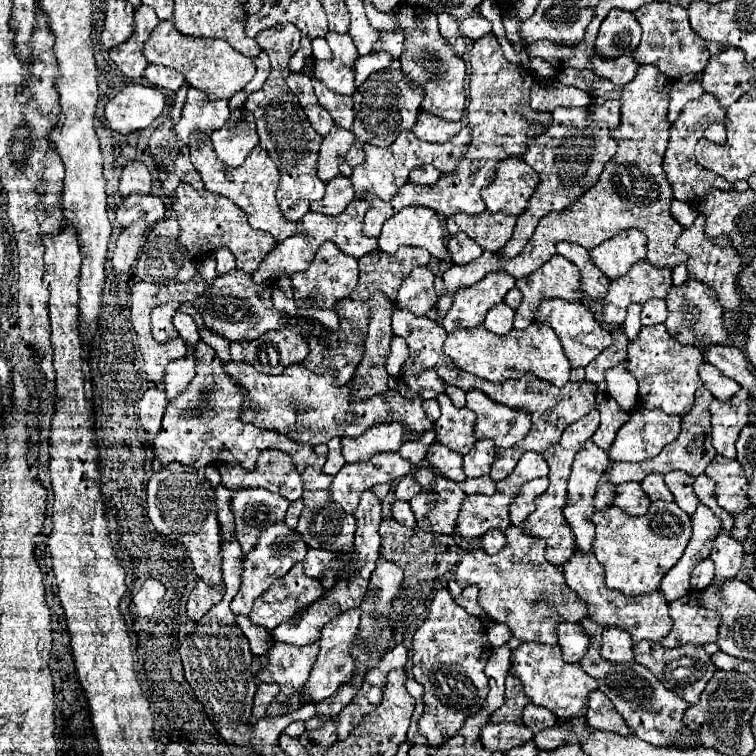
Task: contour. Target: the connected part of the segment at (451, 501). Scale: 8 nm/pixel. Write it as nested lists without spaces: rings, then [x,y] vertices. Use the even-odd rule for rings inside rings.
[[[417,467],[413,471],[413,479],[421,487],[421,491],[415,495],[415,499],[409,501],[411,511],[415,513],[415,519],[417,519],[417,527],[421,531],[431,531],[431,533],[441,533],[441,535],[453,535],[457,513],[459,513],[461,503],[467,495],[471,495],[471,493],[483,493],[483,495],[495,493],[495,481],[491,481],[489,475],[465,479],[463,483],[455,483],[455,481],[435,473],[431,467]]]

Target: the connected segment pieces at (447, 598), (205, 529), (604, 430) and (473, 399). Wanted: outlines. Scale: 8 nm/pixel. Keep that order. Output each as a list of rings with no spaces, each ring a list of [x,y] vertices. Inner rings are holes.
[[[447,589],[437,591],[429,617],[413,637],[413,679],[425,687],[425,713],[419,719],[419,729],[429,739],[429,745],[437,747],[455,735],[465,719],[483,707],[489,691],[483,669],[491,651],[483,623],[455,605]]]
[[[171,463],[167,467],[161,467],[153,477],[147,483],[147,513],[153,527],[163,533],[163,537],[175,537],[175,541],[187,549],[187,557],[191,557],[195,573],[207,585],[223,585],[221,535],[216,516],[215,491],[211,485],[207,485],[203,469],[195,471],[185,465]]]
[[[605,397],[599,403],[599,413],[601,413],[601,425],[591,439],[595,441],[595,445],[607,451],[611,447],[611,441],[615,441],[617,429],[629,421],[629,413],[623,411],[613,397]]]
[[[467,393],[467,409],[477,415],[475,439],[493,439],[497,447],[507,449],[529,433],[531,417],[527,417],[527,413],[507,409],[505,405],[495,405],[485,393]]]

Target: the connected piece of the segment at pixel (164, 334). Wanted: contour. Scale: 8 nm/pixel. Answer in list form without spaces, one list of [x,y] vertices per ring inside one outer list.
[[[171,303],[153,309],[153,313],[151,313],[151,331],[153,331],[155,341],[167,343],[167,341],[177,337],[177,331],[171,323],[171,317],[175,315],[175,309],[177,309],[177,305],[171,305]]]

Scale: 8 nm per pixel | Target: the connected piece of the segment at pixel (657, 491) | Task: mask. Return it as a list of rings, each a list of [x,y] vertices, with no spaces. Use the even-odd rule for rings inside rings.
[[[659,473],[649,475],[647,479],[643,479],[643,481],[641,481],[641,489],[645,491],[645,495],[647,495],[651,501],[657,501],[657,499],[661,499],[661,501],[673,501],[671,491],[667,489],[667,485],[665,485],[665,481],[663,481],[663,475],[659,475]]]

